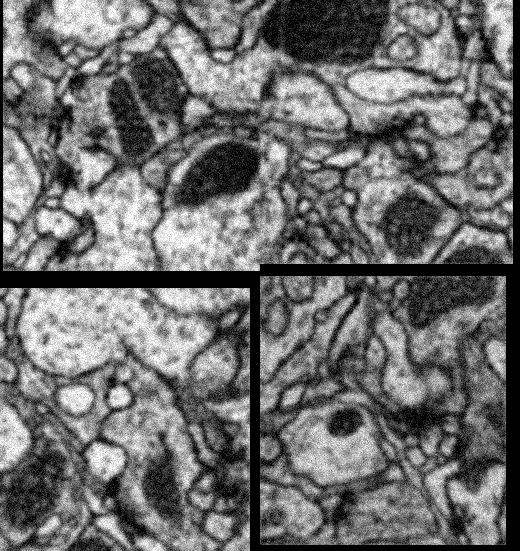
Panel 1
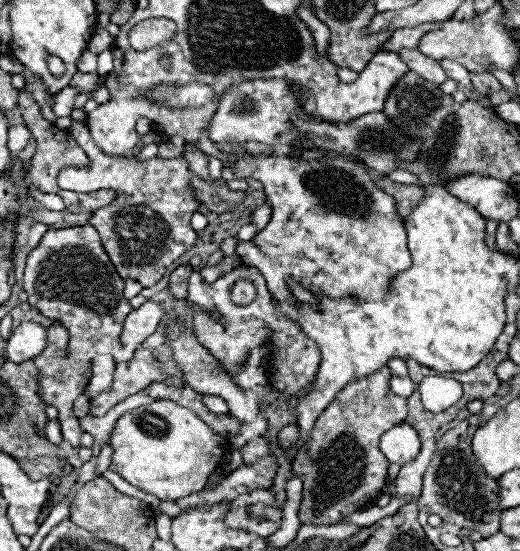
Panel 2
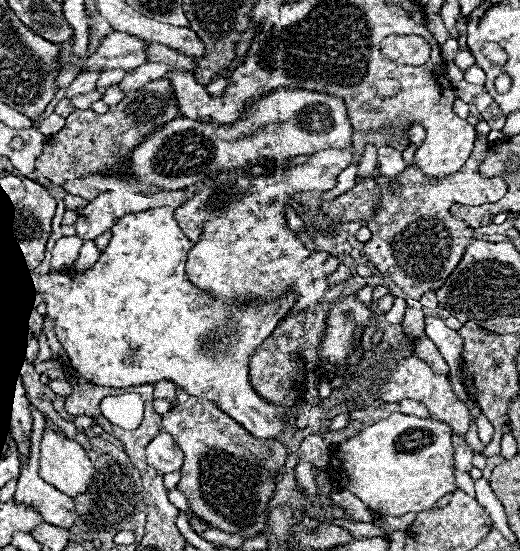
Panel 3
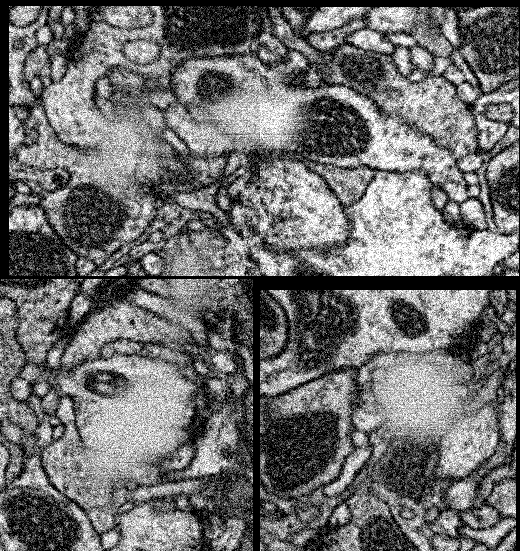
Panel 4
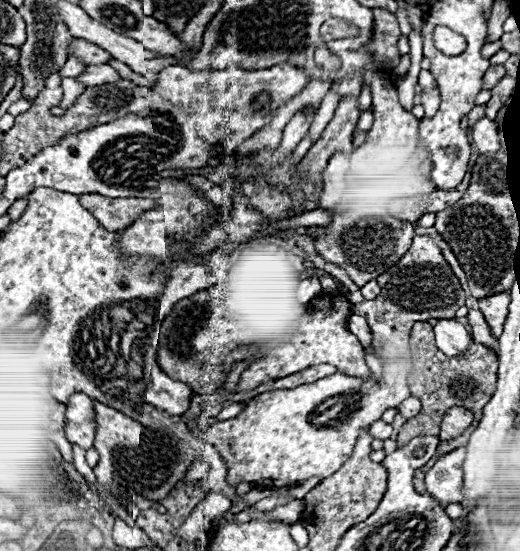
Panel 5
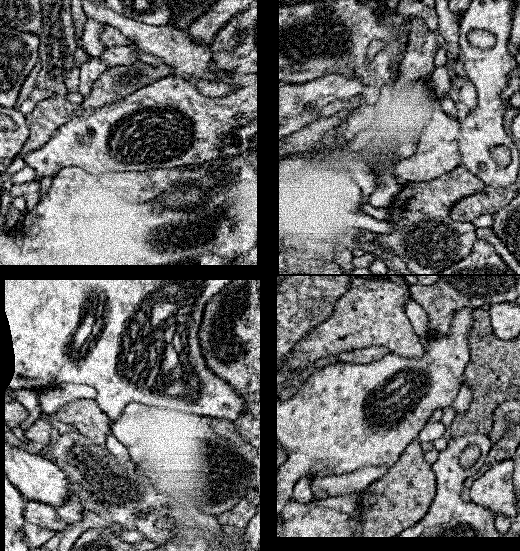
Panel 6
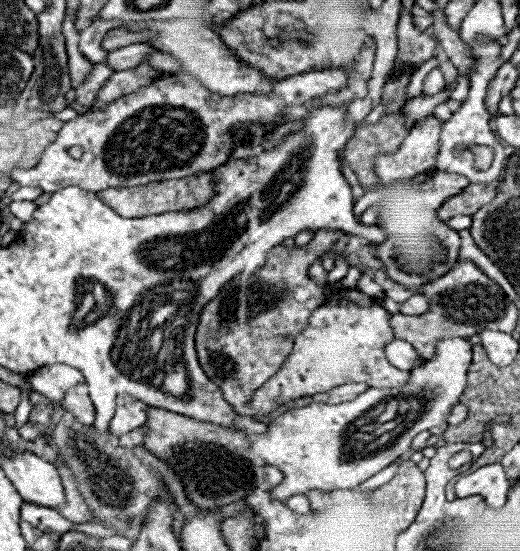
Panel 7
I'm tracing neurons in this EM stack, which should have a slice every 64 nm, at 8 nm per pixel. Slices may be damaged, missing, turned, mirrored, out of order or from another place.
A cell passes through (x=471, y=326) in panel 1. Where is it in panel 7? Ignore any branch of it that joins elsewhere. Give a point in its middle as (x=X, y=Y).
(x=467, y=302)

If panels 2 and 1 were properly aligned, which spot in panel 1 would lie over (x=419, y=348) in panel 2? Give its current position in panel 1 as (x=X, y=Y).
(x=101, y=359)

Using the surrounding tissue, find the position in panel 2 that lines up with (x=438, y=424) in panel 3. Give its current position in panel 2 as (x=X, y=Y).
(x=125, y=408)

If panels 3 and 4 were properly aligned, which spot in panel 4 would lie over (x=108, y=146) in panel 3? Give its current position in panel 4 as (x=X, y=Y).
(x=408, y=116)

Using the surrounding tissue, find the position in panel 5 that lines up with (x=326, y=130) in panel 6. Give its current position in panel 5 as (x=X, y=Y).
(x=279, y=126)

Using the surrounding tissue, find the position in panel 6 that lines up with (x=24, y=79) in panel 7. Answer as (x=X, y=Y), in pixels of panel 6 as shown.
(x=30, y=66)

